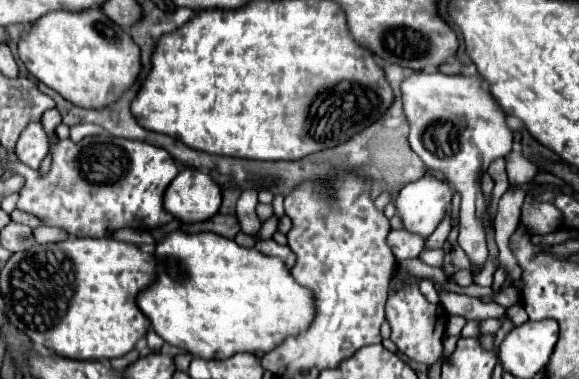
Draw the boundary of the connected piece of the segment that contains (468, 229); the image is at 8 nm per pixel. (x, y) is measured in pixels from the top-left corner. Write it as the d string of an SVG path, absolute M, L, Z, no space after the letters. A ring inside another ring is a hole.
M415 72L401 84L401 90L405 116L411 124L409 144L413 152L425 162L427 168L441 172L461 196L459 246L465 250L471 262L471 274L475 276L483 270L489 258L483 226L485 198L481 192L481 176L493 160L505 158L511 152L513 130L507 126L505 112L499 108L487 82L479 74L447 76L443 72ZM433 128L441 128L443 132L439 144L431 134Z

